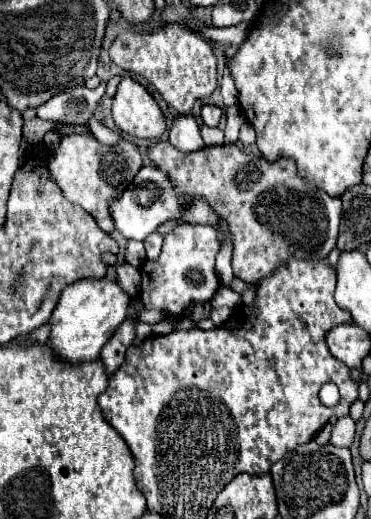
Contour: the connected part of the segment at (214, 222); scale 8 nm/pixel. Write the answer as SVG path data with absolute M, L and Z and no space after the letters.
M143 166L139 170L139 174L135 176L133 180L133 188L127 188L123 192L121 198L113 200L111 204L111 216L115 220L115 228L129 240L145 240L149 234L153 234L161 224L169 222L169 220L175 220L179 224L191 224L191 226L213 226L213 228L221 228L223 232L223 244L221 244L221 250L219 250L219 278L221 282L231 282L233 278L233 270L231 270L231 252L233 252L233 242L231 242L231 234L229 234L229 228L225 224L225 220L221 216L217 216L217 212L213 212L213 208L209 206L209 202L205 198L189 198L189 200L183 200L169 176L157 168L157 166Z

